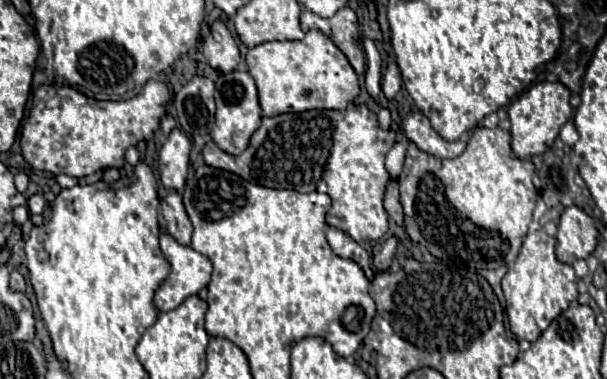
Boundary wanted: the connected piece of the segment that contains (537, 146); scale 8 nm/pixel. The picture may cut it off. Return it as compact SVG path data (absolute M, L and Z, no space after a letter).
M542 81L524 91L508 109L510 115L510 133L512 133L512 151L520 159L528 159L534 155L542 155L552 147L554 139L560 133L560 127L572 117L572 107L568 103L570 91L562 83Z

